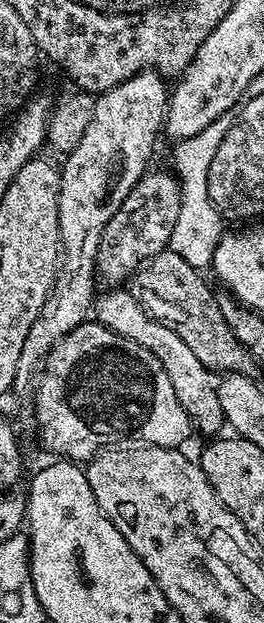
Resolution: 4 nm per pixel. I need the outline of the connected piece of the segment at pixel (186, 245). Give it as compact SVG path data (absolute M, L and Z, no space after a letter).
M225 117L212 122L192 138L179 140L173 147L173 170L178 174L181 187L180 213L168 247L178 253L194 270L207 270L213 259L214 249L224 232L224 218L209 199L209 167L223 137L232 128L233 120Z

